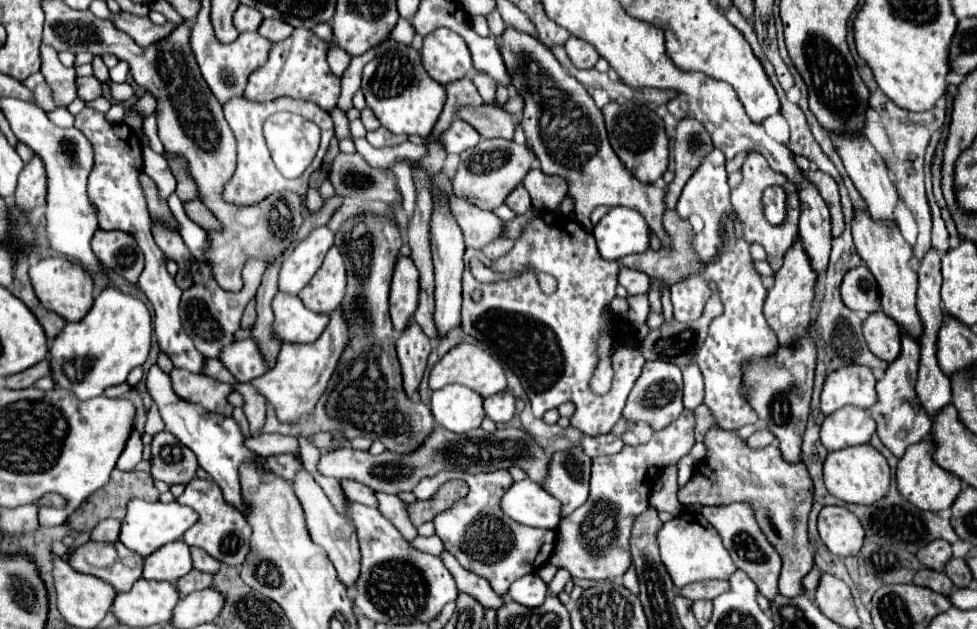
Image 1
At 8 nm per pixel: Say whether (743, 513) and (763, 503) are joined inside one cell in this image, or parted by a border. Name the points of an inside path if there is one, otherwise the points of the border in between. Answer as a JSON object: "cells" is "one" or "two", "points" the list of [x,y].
{"cells":"two","points":[[705,506],[727,505],[733,502],[749,503],[754,508],[754,517],[756,517],[758,525],[763,529],[770,544]]}

